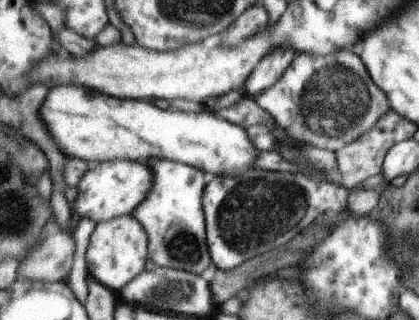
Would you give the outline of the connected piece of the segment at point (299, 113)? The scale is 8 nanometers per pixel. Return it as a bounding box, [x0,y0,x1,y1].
[256,48,391,153]

